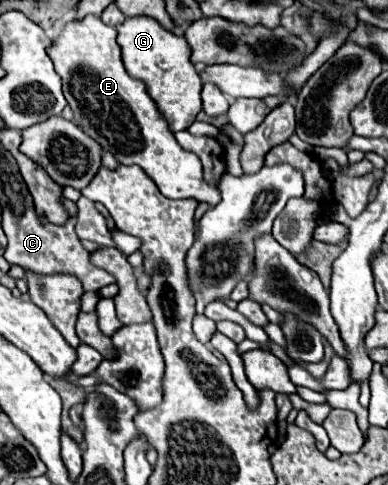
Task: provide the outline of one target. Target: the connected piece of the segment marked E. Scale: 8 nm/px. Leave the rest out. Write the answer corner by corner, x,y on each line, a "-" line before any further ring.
86,16
80,22
76,20
68,22
64,32
54,40
50,58
64,82
64,96
74,112
74,122
88,136
92,136
104,150
112,152
120,164
126,164
126,166
138,164
140,168
144,168
144,172
148,172
148,176
156,182
160,192
166,194
168,198
196,198
212,206
220,200
220,192
214,186
208,186
204,182
200,158
194,152
186,152
176,142
168,124
160,116
154,100
146,94
146,86
140,80
130,78
128,72
124,70
122,48
116,42
116,28
106,26
98,16

